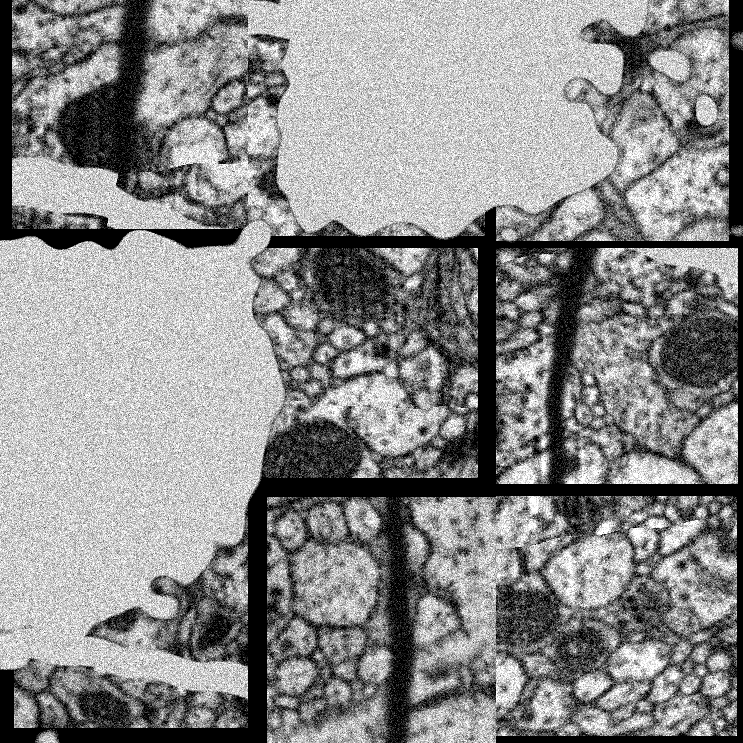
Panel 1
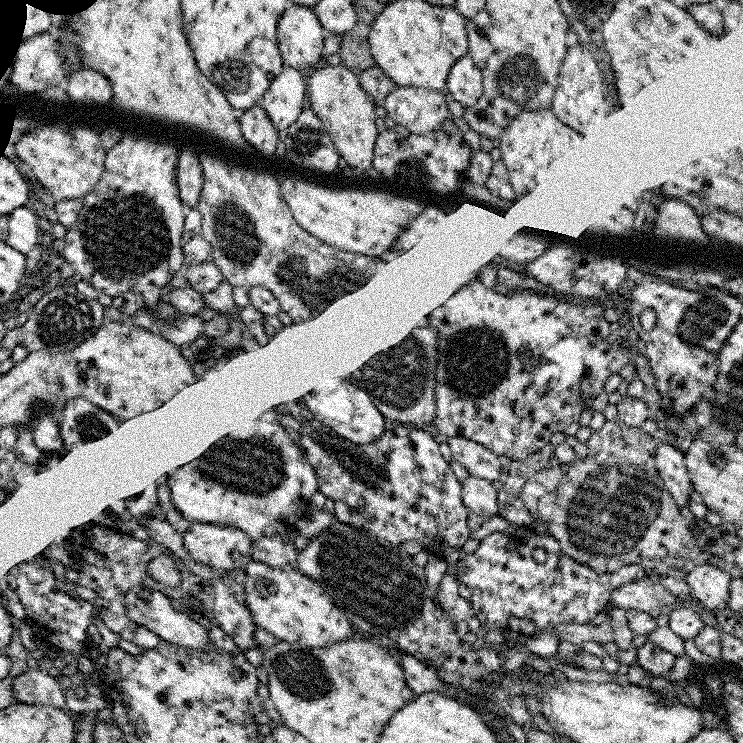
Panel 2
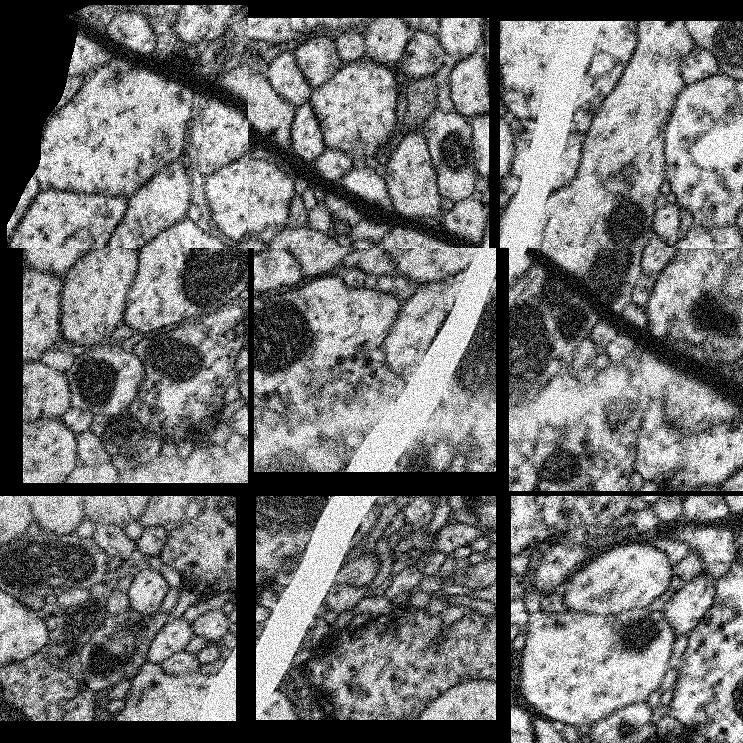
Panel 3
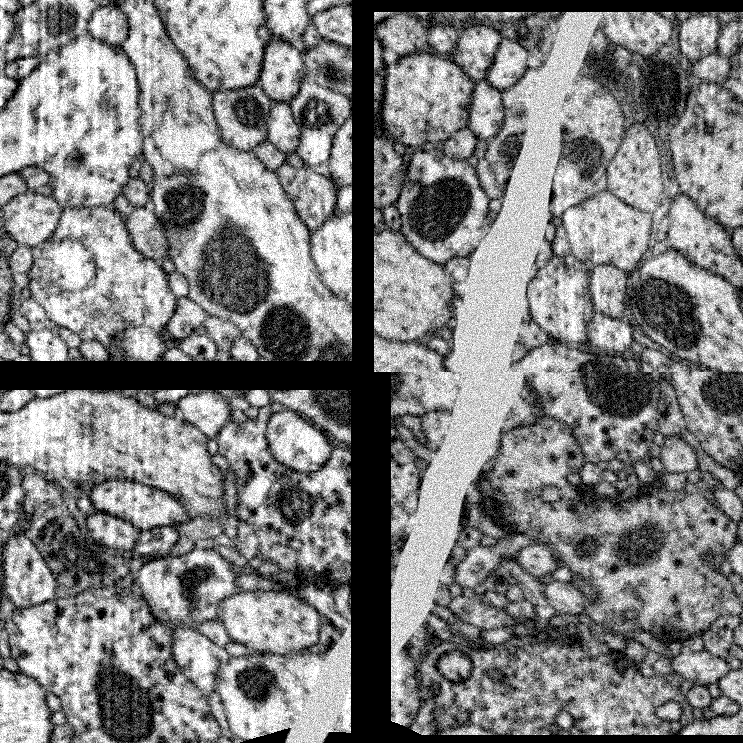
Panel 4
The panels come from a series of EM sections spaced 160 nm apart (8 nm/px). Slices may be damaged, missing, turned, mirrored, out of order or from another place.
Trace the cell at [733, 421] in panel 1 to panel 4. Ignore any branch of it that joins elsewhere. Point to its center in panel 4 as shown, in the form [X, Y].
[292, 705]

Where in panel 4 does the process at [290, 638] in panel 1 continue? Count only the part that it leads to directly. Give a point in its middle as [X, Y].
[484, 115]

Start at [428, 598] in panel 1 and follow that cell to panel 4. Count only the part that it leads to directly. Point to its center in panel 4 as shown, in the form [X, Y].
[282, 131]

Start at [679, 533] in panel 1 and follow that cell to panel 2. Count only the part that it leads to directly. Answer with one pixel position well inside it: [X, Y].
[668, 462]

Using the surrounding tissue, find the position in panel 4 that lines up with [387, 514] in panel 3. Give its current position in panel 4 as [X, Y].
[562, 550]

